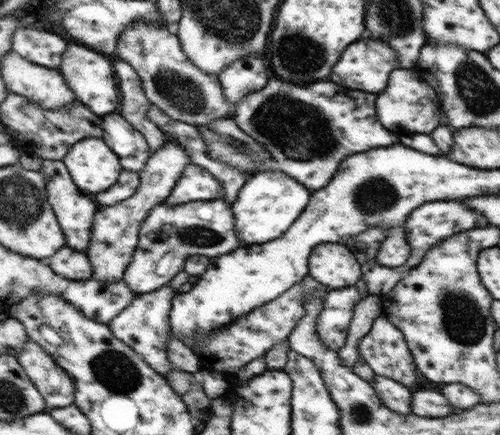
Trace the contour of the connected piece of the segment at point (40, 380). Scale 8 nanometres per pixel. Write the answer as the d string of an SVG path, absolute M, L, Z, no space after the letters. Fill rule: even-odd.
M28 336L27 345L16 356L23 371L44 399L44 413L75 404L75 381L40 343Z

